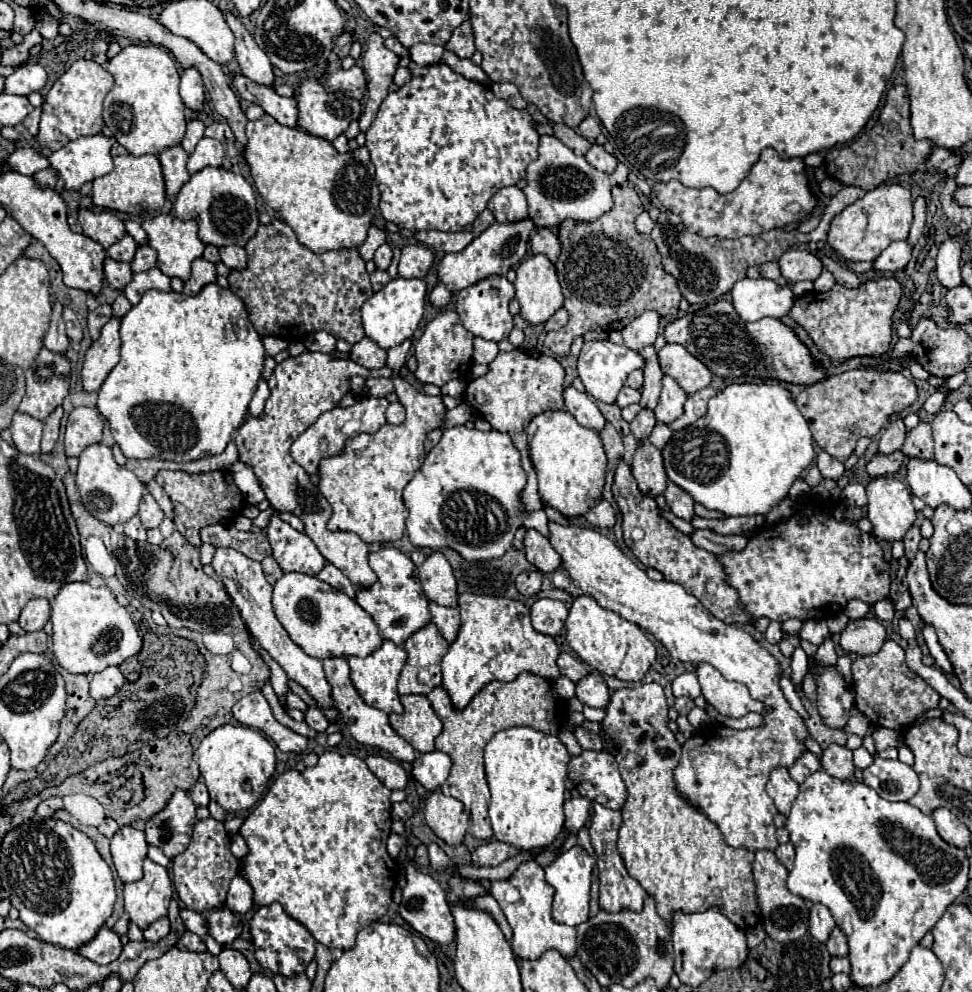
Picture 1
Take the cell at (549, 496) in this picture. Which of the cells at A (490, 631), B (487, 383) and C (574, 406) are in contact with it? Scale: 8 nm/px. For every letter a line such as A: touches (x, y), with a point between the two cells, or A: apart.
A: apart
B: touches (529, 452)
C: touches (578, 422)

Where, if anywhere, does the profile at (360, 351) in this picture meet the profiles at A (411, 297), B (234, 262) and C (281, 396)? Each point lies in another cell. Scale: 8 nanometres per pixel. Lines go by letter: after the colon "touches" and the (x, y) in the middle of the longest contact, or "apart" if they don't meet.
A: touches (376, 342)
B: apart
C: touches (365, 366)

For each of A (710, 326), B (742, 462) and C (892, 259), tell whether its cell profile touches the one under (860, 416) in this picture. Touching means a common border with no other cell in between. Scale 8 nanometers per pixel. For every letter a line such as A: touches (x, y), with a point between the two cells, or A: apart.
A: touches (816, 381)
B: touches (806, 422)
C: apart

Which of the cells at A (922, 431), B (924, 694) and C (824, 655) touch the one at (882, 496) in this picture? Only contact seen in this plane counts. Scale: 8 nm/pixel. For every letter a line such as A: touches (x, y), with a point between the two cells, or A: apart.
A: apart
B: apart
C: apart

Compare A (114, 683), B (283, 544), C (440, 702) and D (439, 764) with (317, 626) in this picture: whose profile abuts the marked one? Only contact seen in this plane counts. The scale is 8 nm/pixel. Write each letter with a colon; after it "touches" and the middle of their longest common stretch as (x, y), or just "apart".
A: apart
B: touches (301, 572)
C: apart
D: apart

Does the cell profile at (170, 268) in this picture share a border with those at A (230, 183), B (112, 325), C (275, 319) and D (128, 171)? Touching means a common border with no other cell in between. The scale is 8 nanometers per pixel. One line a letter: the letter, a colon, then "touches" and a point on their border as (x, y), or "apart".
A: touches (196, 224)
B: apart
C: apart
D: touches (152, 215)

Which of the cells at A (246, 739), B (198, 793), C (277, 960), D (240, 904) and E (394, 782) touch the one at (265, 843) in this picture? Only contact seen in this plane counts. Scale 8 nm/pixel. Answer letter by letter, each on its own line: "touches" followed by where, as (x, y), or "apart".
A: touches (256, 803)
B: apart
C: touches (291, 916)
D: touches (250, 886)
E: touches (377, 776)

